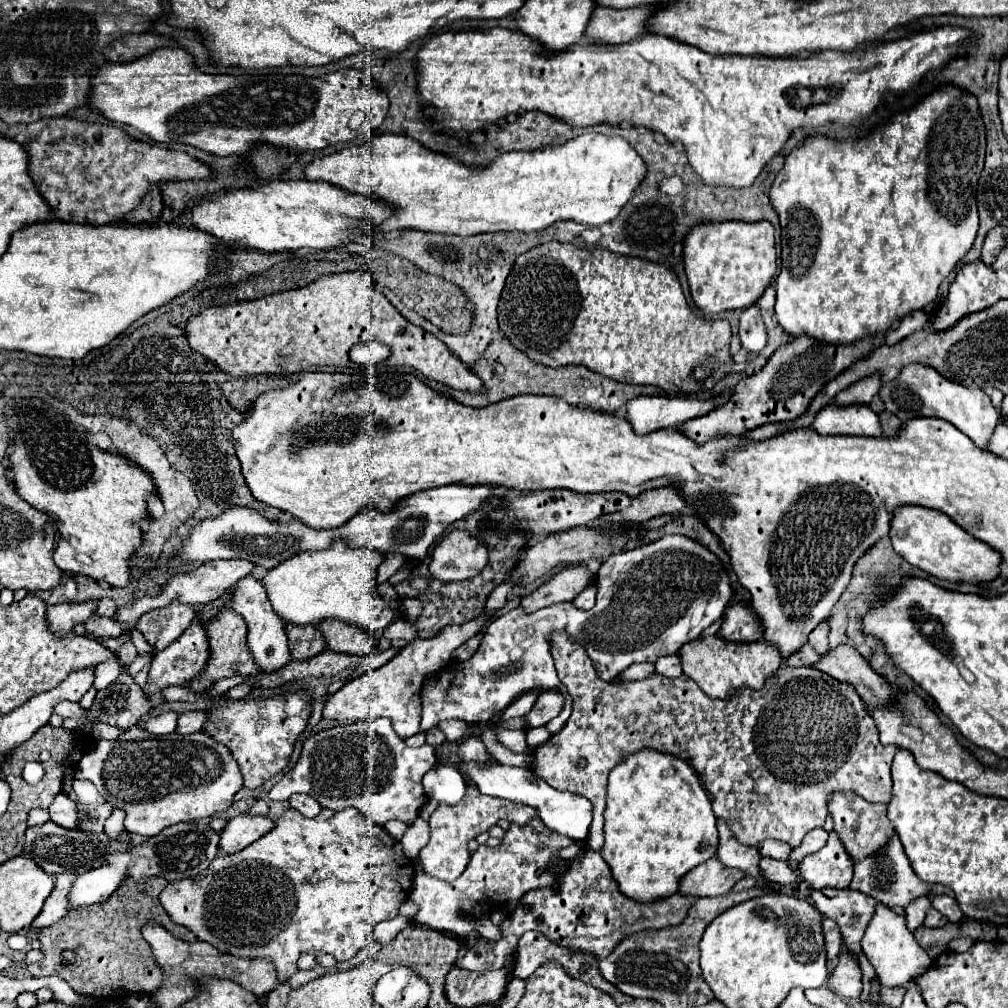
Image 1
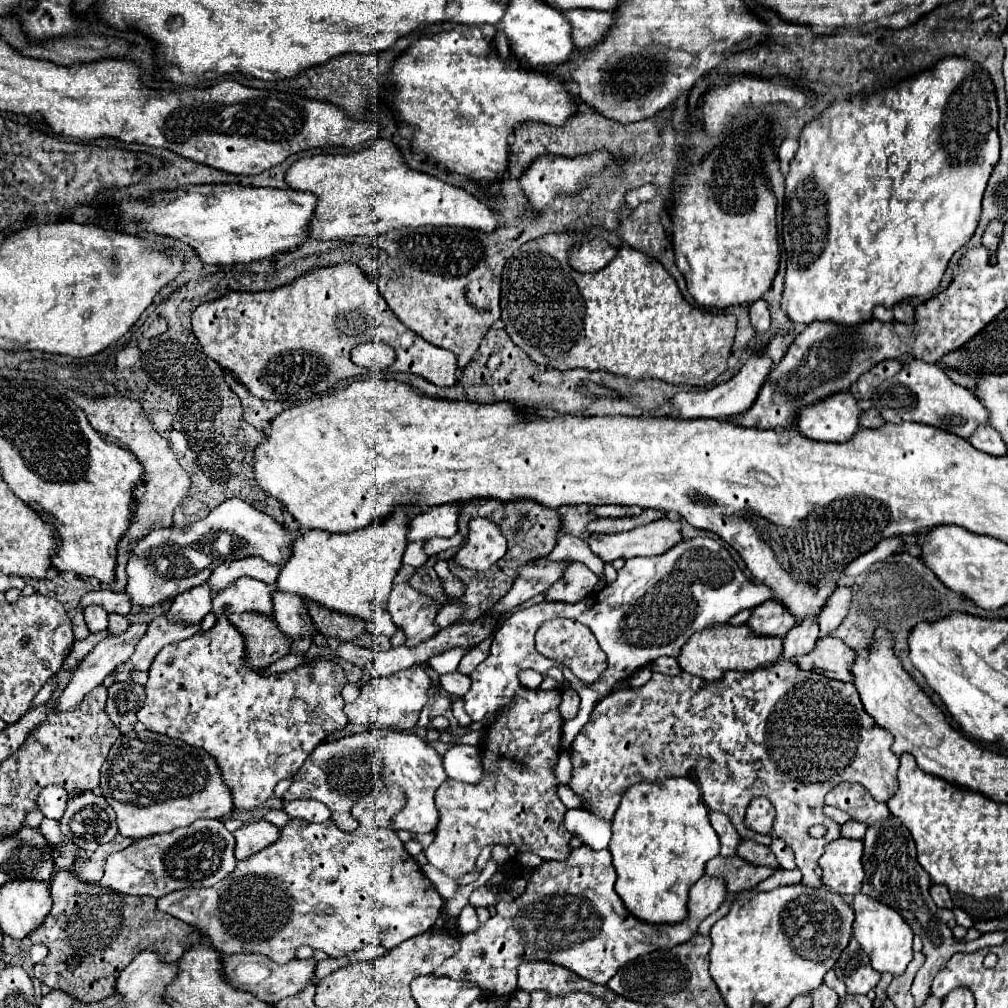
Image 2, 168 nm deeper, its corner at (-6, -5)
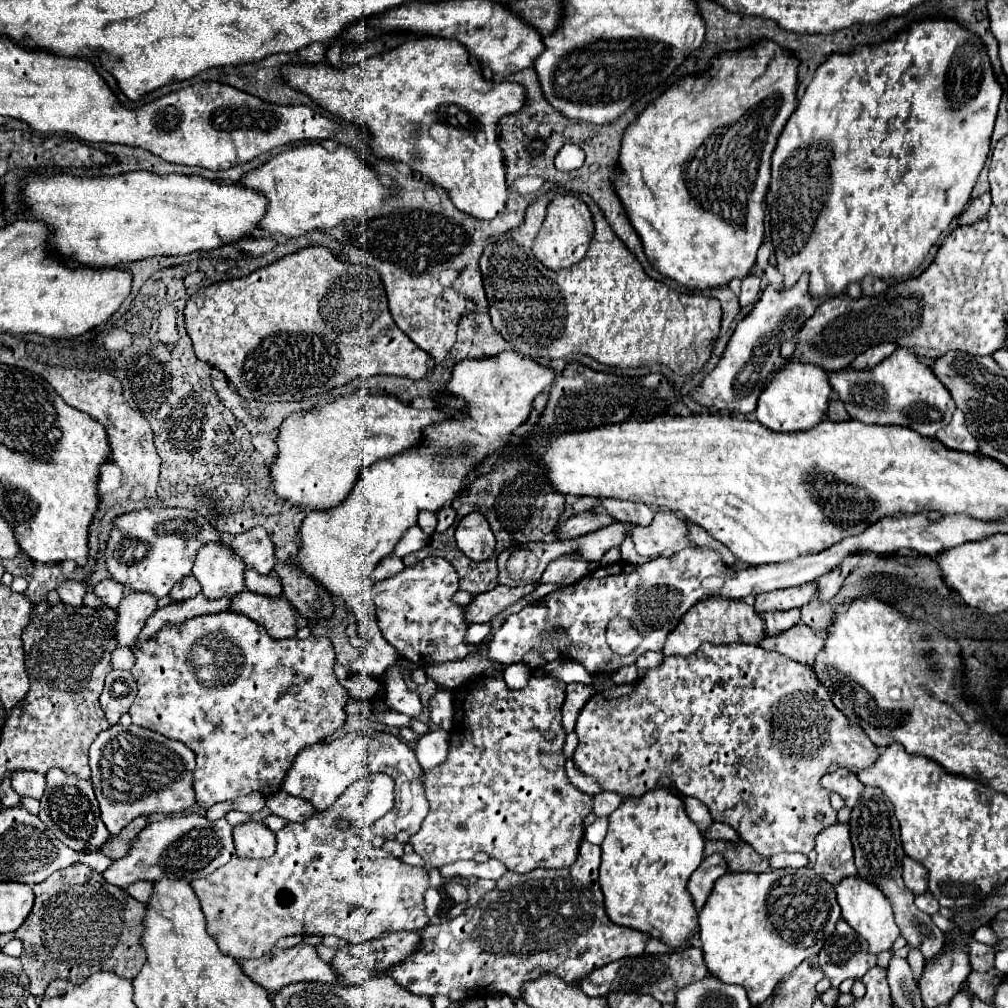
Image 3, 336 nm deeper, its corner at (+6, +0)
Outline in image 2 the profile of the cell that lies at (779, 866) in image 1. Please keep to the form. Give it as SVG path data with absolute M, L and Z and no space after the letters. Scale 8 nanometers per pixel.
M741 840L741 846L737 848L737 856L745 858L747 862L751 862L755 866L773 866L773 868L779 868L773 852L769 850L769 846L763 846L763 844L757 844L757 842Z

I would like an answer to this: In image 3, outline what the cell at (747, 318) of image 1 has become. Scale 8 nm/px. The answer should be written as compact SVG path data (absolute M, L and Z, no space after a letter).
M749 275L741 281L741 307L753 305L759 297L759 283L761 279L757 275Z

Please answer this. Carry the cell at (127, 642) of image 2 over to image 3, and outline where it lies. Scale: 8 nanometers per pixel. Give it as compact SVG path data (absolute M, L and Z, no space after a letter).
M129 591L117 607L117 621L113 629L113 637L117 647L131 647L145 625L147 617L157 609L157 599L149 597L149 593L133 593Z

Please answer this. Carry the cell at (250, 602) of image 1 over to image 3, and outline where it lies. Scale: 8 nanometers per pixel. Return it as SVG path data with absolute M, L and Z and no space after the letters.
M203 545L195 563L193 575L207 599L235 597L245 591L245 565L229 553L227 545Z

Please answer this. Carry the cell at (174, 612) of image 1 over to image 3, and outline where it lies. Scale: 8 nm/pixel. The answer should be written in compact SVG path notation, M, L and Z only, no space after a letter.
M189 575L189 577L185 577L185 581L179 581L177 585L173 585L173 589L171 589L171 601L181 603L181 601L187 601L187 599L193 599L199 591L201 589L197 585L197 579L193 575Z

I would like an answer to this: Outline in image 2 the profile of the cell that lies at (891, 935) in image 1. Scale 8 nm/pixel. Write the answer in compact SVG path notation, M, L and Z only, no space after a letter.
M865 894L853 896L853 910L855 910L855 922L853 922L853 936L861 944L861 948L869 954L871 966L877 972L891 972L893 976L903 974L907 964L913 960L913 932L909 924L897 914L893 908L885 906L883 902L877 902L875 898L865 898Z

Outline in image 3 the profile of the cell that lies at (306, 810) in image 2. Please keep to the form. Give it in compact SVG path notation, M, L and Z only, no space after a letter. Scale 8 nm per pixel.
M277 791L271 797L267 797L267 807L271 809L271 813L287 819L287 821L305 821L309 819L315 809L309 801L301 799L301 797L293 797L285 791Z

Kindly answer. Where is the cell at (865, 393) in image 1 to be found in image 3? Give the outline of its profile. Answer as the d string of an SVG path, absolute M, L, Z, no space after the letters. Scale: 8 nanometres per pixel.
M885 343L885 345L875 345L873 349L867 349L865 353L861 353L861 357L857 357L857 361L853 361L853 369L863 371L863 369L871 369L873 365L879 365L885 357L889 357L893 351L897 349L897 345Z

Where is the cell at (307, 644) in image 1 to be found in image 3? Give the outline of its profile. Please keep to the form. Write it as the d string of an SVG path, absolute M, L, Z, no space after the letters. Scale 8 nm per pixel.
M253 569L245 571L245 587L257 595L265 595L265 597L281 597L281 581L273 575L261 575L255 573Z

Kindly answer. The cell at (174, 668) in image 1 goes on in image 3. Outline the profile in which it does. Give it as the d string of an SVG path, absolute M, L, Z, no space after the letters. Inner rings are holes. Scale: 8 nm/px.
M223 611L193 617L179 627L161 629L157 639L149 639L135 649L135 657L137 661L131 673L139 693L129 715L135 725L177 739L195 753L197 767L193 783L197 803L205 809L253 791L259 791L265 797L277 793L293 757L303 747L323 741L347 719L345 703L349 701L349 693L333 673L335 653L331 641L325 637L309 637L303 641L291 637L277 641L255 621L233 611ZM231 665L239 665L233 681Z

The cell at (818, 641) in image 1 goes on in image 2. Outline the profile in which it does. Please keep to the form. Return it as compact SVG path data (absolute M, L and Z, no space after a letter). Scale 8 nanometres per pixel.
M851 588L833 590L833 594L829 596L829 602L825 602L825 608L821 606L821 614L817 618L821 636L831 634L841 624L841 620L847 616L849 602L851 602Z

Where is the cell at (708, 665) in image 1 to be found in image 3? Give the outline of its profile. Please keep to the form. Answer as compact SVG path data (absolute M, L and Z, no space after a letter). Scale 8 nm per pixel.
M721 599L699 601L695 605L695 609L689 609L689 613L685 613L685 617L681 619L681 625L677 625L677 629L673 629L673 633L669 633L665 647L663 647L663 655L665 657L671 657L671 655L689 657L689 655L697 653L697 649L703 643L711 643L711 645L731 645L731 643L759 645L763 641L763 637L765 637L765 623L753 611L751 605L745 605L741 601L721 601Z

